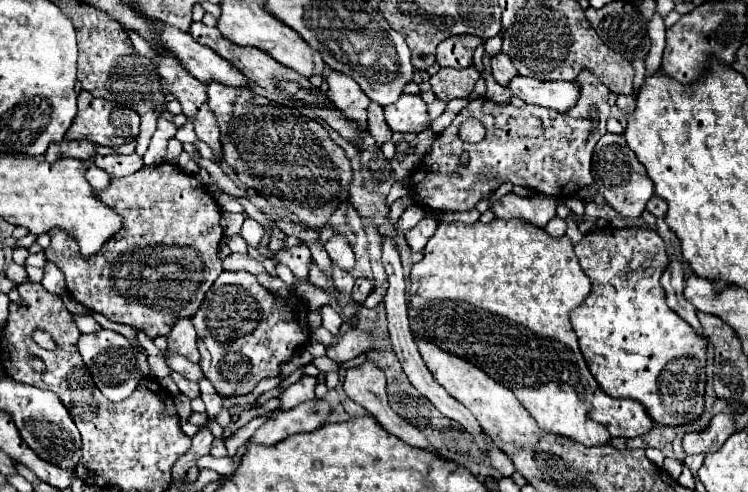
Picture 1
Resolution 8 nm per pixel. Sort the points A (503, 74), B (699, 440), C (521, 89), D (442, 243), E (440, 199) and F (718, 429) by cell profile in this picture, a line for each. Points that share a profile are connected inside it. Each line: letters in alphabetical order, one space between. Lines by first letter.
A
B F
C
D
E

